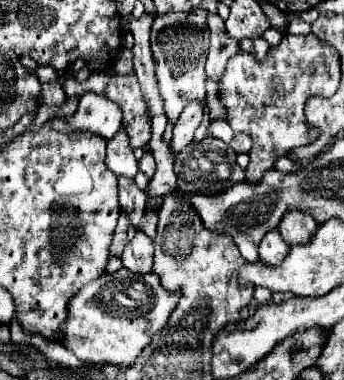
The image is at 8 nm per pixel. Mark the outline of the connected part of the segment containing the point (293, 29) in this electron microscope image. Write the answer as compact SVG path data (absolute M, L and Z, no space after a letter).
M297 16L291 21L288 32L291 34L306 35L311 32L311 25L305 22L300 16Z

